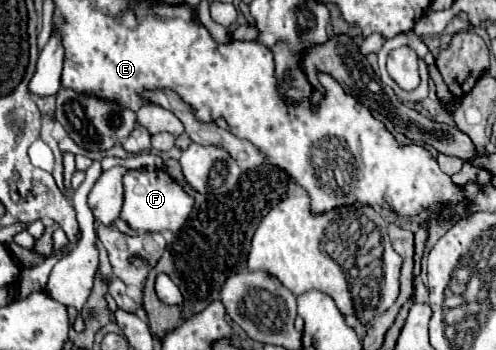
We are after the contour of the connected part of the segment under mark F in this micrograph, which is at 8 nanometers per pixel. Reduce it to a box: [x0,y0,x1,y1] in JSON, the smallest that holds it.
[121,170,193,232]

